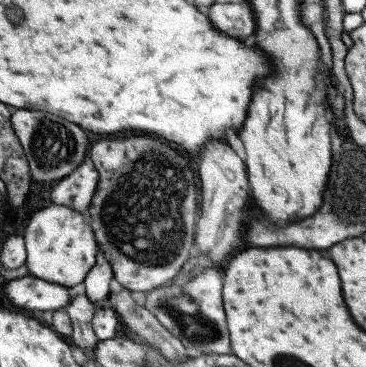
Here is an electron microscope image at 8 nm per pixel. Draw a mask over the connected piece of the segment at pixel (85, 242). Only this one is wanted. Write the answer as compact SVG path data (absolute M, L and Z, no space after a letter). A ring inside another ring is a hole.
M50 205L36 211L24 229L26 267L28 273L46 283L58 283L72 289L84 283L84 277L98 259L98 245L90 225L86 225L82 213L68 205Z

